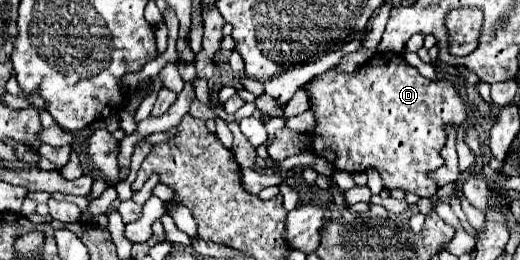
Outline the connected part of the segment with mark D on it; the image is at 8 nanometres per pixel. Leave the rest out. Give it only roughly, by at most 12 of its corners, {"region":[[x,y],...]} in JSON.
{"region":[[401,54],[309,82],[317,124],[291,134],[353,174],[423,198],[439,186],[449,82]]}

